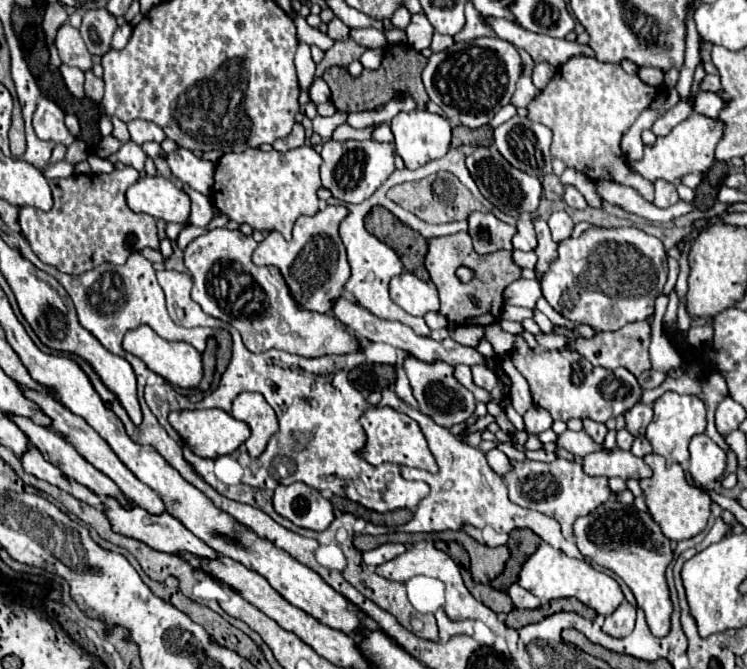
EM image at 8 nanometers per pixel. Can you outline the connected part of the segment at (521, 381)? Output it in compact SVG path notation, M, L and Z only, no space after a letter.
M501 357L501 365L507 369L509 379L511 379L511 404L523 416L527 412L527 409L533 405L529 385L525 383L525 377L515 369L515 365L513 365L511 359Z

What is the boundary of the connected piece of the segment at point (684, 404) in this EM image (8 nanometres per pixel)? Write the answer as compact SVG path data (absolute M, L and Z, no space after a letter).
M673 391L663 393L653 405L653 421L647 427L647 441L653 447L653 453L663 455L669 463L685 463L689 461L689 441L693 435L705 433L705 405L697 395L679 395Z

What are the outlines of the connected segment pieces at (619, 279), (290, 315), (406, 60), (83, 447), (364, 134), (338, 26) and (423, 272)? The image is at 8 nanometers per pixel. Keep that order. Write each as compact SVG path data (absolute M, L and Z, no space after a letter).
M591 227L577 239L559 243L559 257L541 281L549 305L573 323L587 323L597 331L617 331L631 321L653 313L655 297L667 281L667 255L663 243L637 229Z
M227 227L211 229L187 245L183 261L193 277L191 297L201 305L201 309L211 317L233 325L241 333L245 347L253 353L261 353L273 347L305 357L357 351L359 345L347 327L337 327L335 319L329 315L309 313L297 307L279 269L257 267L251 261L255 247L257 243L253 237L247 237L241 231L231 231Z
M389 45L385 49L385 57L383 57L383 63L379 69L375 69L375 71L365 69L359 77L351 77L345 67L331 67L329 71L325 71L323 79L331 89L331 101L333 101L335 109L341 109L347 113L361 111L361 109L373 109L381 103L387 103L389 99L403 95L403 93L413 97L419 111L427 111L429 95L425 93L425 87L421 83L421 71L423 71L425 63L427 63L427 59L421 53L417 53L413 47Z
M21 387L21 391L25 391L25 397L27 397L27 399L33 399L33 403L37 403L37 405L41 407L41 411L45 411L45 415L49 415L49 419L51 419L51 423L53 423L51 429L57 431L57 433L59 433L67 443L71 443L77 451L81 451L81 455L83 455L93 467L97 467L101 473L105 473L109 479L113 479L113 481L117 483L117 487L121 487L123 495L127 495L129 499L133 499L139 507L147 509L149 513L161 513L161 511L165 511L165 505L161 503L161 497L157 495L157 491L153 491L151 487L145 487L145 483L141 483L141 481L119 461L119 457L111 451L111 447L97 435L97 431L93 431L93 429L87 425L85 419L73 415L73 413L71 413L65 405L61 405L57 399L53 399L53 397L49 397L49 395L41 395L41 391L29 391L27 387Z
M345 123L345 125L341 125L341 127L337 127L337 129L335 129L333 139L335 139L335 141L347 141L347 139L371 139L371 133L377 127L379 127L379 125L374 125L367 129L353 129L351 125L347 125L347 123Z
M335 17L335 19L329 23L327 35L329 35L333 41L343 41L343 39L347 39L347 37L351 35L351 29L349 29L341 19Z
M373 207L367 213L365 229L371 235L375 235L379 241L389 245L393 251L397 251L403 267L409 273L417 275L419 279L429 281L429 273L423 265L423 259L427 253L427 241L417 231L403 225L385 207Z

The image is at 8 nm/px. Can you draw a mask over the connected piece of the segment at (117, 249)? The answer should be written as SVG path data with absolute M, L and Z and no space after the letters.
M133 167L117 169L109 175L71 175L65 179L49 179L53 191L53 209L49 213L41 213L35 207L19 209L19 225L23 237L29 241L33 253L45 263L57 267L67 275L81 275L91 271L103 263L123 265L133 251L141 251L145 247L159 249L159 237L155 219L151 215L133 213L125 203L125 189L139 179L139 173Z

